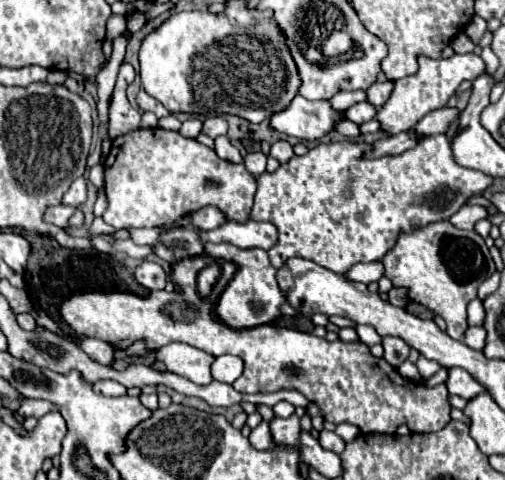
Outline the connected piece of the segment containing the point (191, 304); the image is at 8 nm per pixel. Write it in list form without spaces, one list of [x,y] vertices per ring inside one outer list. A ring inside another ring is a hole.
[[[200,256],[184,262],[180,260],[180,264],[172,266],[172,278],[182,288],[184,296],[180,292],[150,292],[148,296],[136,296],[134,292],[84,292],[66,298],[60,306],[60,314],[78,336],[92,336],[108,344],[128,346],[128,342],[142,338],[152,350],[170,342],[186,342],[212,356],[240,356],[244,360],[244,374],[240,376],[240,382],[232,384],[238,392],[258,394],[298,390],[322,408],[324,420],[334,424],[348,422],[362,432],[394,434],[400,424],[410,426],[412,432],[436,432],[450,422],[448,390],[444,384],[436,388],[416,386],[412,380],[402,378],[386,360],[382,368],[382,360],[370,356],[368,346],[362,342],[326,342],[324,338],[306,332],[270,324],[244,330],[232,330],[226,324],[220,324],[220,320],[212,316],[212,304],[232,278],[234,266],[220,260],[220,280],[212,286],[208,298],[200,298],[196,290],[198,272],[212,262],[216,260]]]

